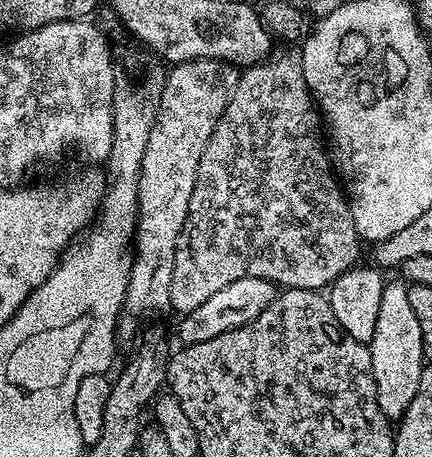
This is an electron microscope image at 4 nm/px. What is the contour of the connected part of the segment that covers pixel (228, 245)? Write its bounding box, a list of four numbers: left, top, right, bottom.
[171,56,361,315]

